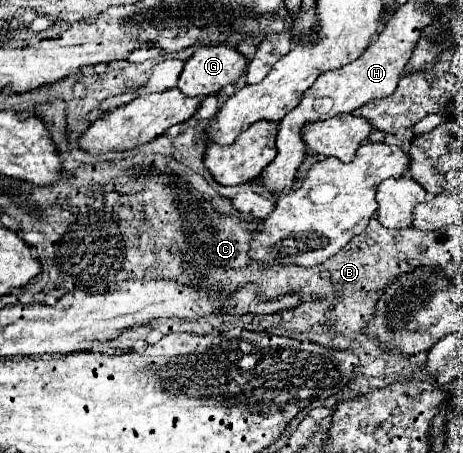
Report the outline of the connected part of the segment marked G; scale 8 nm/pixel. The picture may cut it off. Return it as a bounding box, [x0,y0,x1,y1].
[177,45,247,97]

